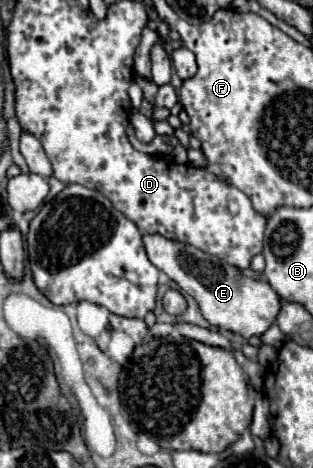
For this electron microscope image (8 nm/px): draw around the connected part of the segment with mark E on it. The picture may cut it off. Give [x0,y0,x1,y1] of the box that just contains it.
[142,233,280,339]

